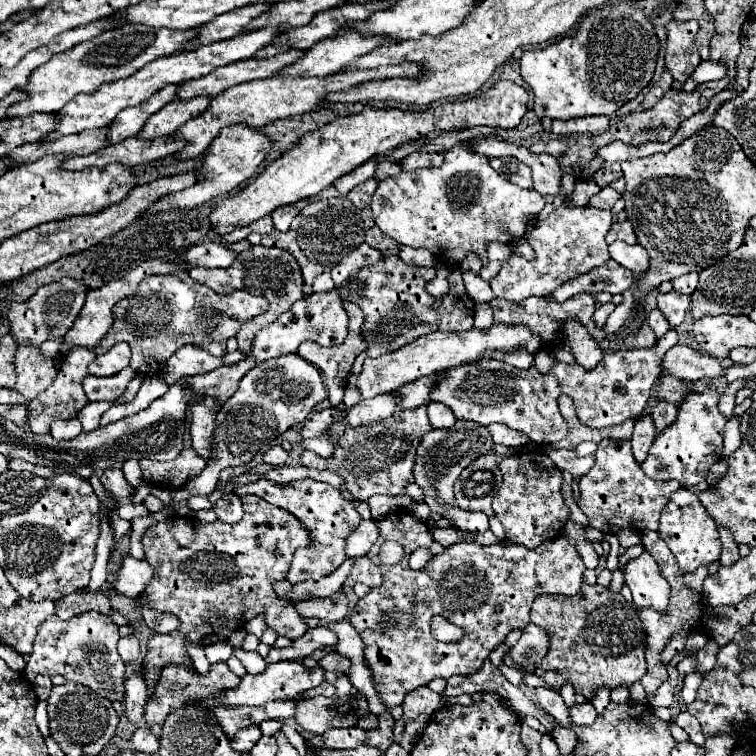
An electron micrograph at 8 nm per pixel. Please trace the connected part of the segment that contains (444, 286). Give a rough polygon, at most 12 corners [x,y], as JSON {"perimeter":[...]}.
{"perimeter":[[437,268],[437,278],[427,284],[431,296],[445,296],[451,268]]}

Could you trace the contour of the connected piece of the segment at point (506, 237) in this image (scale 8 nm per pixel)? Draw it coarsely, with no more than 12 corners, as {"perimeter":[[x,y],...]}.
{"perimeter":[[453,146],[379,182],[375,224],[455,266],[545,198]]}

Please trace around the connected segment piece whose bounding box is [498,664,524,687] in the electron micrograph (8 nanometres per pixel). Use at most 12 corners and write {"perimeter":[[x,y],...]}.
{"perimeter":[[504,664],[499,670],[515,686],[523,683],[523,671]]}

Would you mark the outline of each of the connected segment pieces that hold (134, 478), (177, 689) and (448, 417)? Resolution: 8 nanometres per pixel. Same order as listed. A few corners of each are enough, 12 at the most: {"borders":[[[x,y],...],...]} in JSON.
{"borders":[[[137,460],[123,464],[125,478],[135,488],[143,482]],[[225,662],[207,676],[181,664],[161,670],[145,724],[161,738],[165,716],[193,700],[209,700],[239,678]],[[431,402],[427,414],[433,428],[451,428],[457,420],[441,402]]]}

